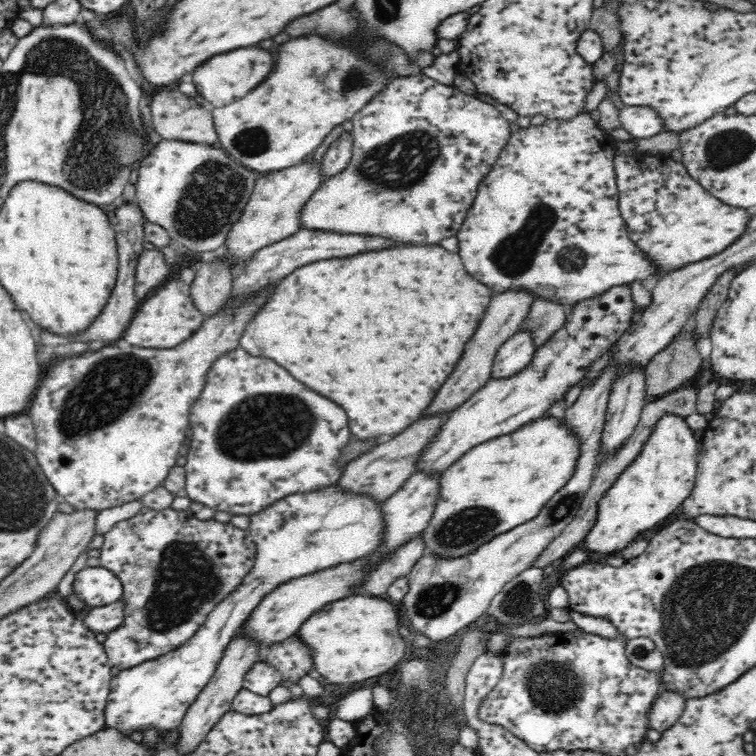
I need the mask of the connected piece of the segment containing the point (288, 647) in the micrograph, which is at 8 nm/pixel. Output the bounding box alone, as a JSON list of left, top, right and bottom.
[265,635,312,682]

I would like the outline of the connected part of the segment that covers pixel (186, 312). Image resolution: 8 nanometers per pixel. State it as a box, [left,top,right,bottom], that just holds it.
[124,279,206,349]

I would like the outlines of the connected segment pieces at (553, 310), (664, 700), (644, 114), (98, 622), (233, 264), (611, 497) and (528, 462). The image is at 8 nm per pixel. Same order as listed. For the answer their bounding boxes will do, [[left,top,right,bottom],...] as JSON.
[[520,298,568,347],[649,688,687,733],[619,105,667,139],[80,600,124,634],[216,157,322,278],[582,416,698,556],[423,415,581,558]]

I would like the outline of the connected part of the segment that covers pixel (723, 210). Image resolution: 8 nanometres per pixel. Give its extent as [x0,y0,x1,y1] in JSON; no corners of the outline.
[613,154,754,272]

